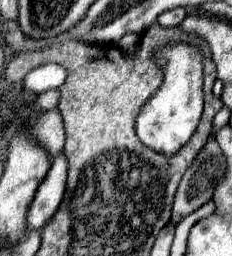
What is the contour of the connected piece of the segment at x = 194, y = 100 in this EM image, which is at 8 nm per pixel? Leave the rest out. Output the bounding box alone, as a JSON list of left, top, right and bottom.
[136,44,202,156]

